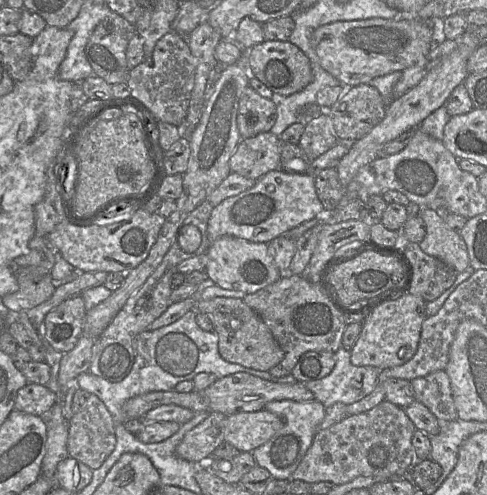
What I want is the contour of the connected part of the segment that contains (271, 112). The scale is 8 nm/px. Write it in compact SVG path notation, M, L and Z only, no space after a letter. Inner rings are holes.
M249 85L239 100L237 125L242 138L269 132L277 118L277 107L271 99L262 97Z

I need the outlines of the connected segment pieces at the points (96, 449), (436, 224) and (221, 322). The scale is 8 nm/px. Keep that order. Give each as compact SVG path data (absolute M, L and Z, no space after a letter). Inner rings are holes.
M88 393L81 410L68 422L67 449L69 457L84 463L92 470L99 468L116 446L115 421L104 402L95 394Z
M422 208L418 216L426 227L426 235L419 243L421 250L443 261L457 273L466 270L470 266L466 244L459 232L446 225L443 213Z
M215 297L210 300L196 300L192 311L206 314L218 335L218 351L230 362L259 371L269 371L284 357L283 350L260 316L242 299Z

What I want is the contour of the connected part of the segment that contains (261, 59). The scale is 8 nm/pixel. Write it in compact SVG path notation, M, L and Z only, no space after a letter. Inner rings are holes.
M263 41L251 47L248 51L248 72L280 96L299 92L312 81L308 57L290 41Z

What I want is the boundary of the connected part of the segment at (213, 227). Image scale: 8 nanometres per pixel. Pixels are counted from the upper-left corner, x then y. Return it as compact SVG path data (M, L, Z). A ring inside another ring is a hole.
M280 169L271 170L251 188L226 198L213 207L207 225L209 245L226 235L268 243L315 217L324 217L325 220L325 209L317 196L314 176L308 173L286 173Z

